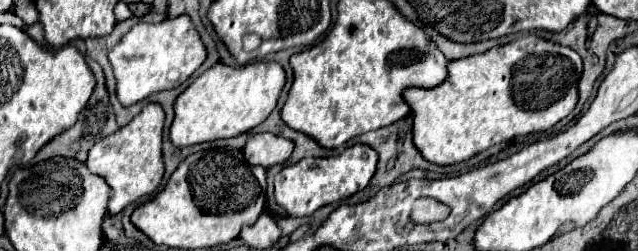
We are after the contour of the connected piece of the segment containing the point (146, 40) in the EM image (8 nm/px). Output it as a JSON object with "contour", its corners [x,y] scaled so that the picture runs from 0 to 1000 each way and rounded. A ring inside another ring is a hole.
{"contour":[[[296,64],[259,72],[249,96],[212,96],[171,207],[171,247],[183,311],[187,406],[208,422],[240,367],[284,343],[321,247],[321,223],[321,175]]]}

